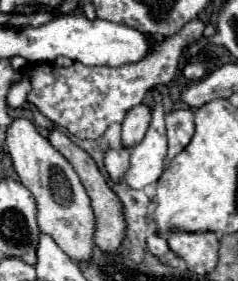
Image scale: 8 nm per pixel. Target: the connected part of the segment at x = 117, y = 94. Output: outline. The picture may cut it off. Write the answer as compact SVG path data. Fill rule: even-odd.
M191 20L175 36L169 36L161 46L153 48L153 54L135 64L125 64L119 68L109 66L83 66L73 62L69 68L57 68L53 64L29 64L25 74L31 82L31 92L27 102L33 104L45 118L49 118L57 128L81 140L97 140L113 122L123 122L129 108L143 102L145 94L153 86L171 82L177 72L179 56L185 46L193 44L203 36L203 22Z

